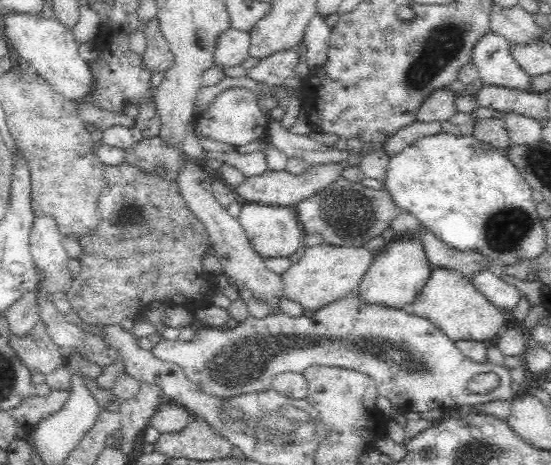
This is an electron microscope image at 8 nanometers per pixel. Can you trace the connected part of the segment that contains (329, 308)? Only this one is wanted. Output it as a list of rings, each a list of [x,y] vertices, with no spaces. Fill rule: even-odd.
[[[356,288],[351,290],[348,294],[345,294],[342,298],[337,298],[327,304],[326,306],[322,307],[320,310],[316,310],[316,312],[312,313],[312,316],[306,317],[305,315],[299,317],[292,317],[286,315],[284,312],[279,312],[278,314],[272,314],[272,316],[266,316],[266,318],[254,318],[253,316],[248,315],[247,317],[243,318],[243,321],[232,322],[227,326],[222,327],[211,327],[211,326],[204,326],[200,327],[199,329],[195,330],[194,338],[188,341],[181,341],[179,339],[174,340],[166,340],[161,339],[157,342],[156,346],[151,349],[154,358],[158,358],[158,360],[173,362],[182,368],[184,371],[185,376],[188,377],[188,380],[195,386],[196,390],[199,390],[202,394],[206,396],[211,396],[212,398],[234,398],[234,396],[241,396],[244,394],[252,394],[255,392],[264,392],[271,388],[272,379],[279,374],[282,373],[289,373],[289,372],[297,372],[303,373],[306,370],[307,366],[312,365],[326,365],[326,366],[339,366],[345,369],[356,370],[358,372],[367,374],[368,377],[371,378],[371,381],[375,384],[375,389],[377,390],[377,394],[379,396],[386,396],[388,400],[390,400],[391,404],[394,408],[402,412],[412,411],[415,413],[419,412],[426,412],[428,410],[441,410],[444,412],[445,410],[450,409],[451,407],[468,405],[470,407],[475,408],[484,408],[484,406],[488,406],[488,404],[492,404],[492,402],[511,402],[515,397],[516,393],[510,387],[510,382],[512,382],[512,378],[510,377],[510,372],[506,369],[504,364],[494,364],[488,362],[474,362],[470,357],[464,355],[457,347],[454,345],[454,341],[450,340],[440,330],[438,327],[434,326],[430,321],[426,320],[426,318],[419,317],[418,315],[412,313],[408,314],[408,312],[404,312],[402,307],[393,307],[393,306],[386,306],[384,303],[370,303],[364,301],[362,297],[360,297],[360,289]],[[487,372],[494,372],[500,378],[500,384],[498,384],[497,388],[494,390],[486,393],[472,393],[466,389],[468,382],[476,375],[482,374]]]

